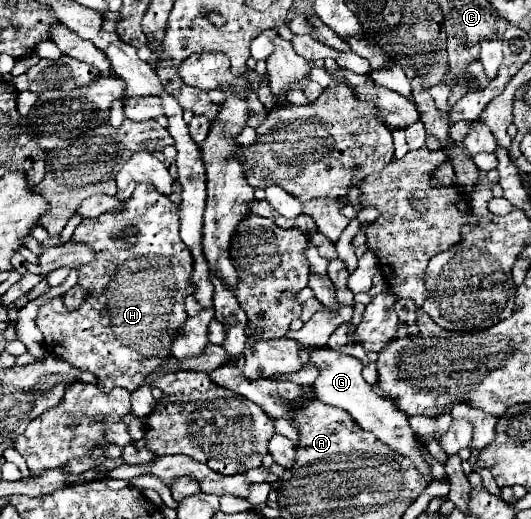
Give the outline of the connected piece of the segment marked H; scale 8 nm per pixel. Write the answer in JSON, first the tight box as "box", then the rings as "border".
{"box":[36,183,196,391],"border":[[[140,183],[120,213],[84,219],[74,231],[74,241],[78,241],[78,235],[80,241],[86,241],[96,251],[96,261],[82,265],[78,277],[78,283],[90,291],[90,297],[74,311],[66,309],[61,296],[40,307],[36,323],[44,335],[46,351],[82,371],[94,373],[100,391],[112,391],[116,387],[136,391],[146,381],[156,379],[156,375],[176,371],[178,361],[172,359],[170,343],[180,333],[184,319],[188,319],[184,299],[196,291],[196,285],[192,285],[192,253],[180,239],[180,205],[168,195],[160,195],[152,185]]]}

